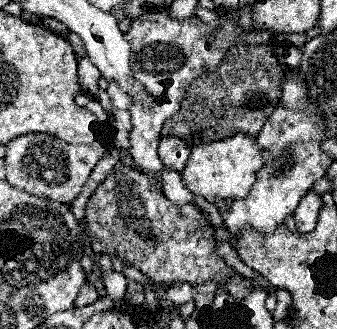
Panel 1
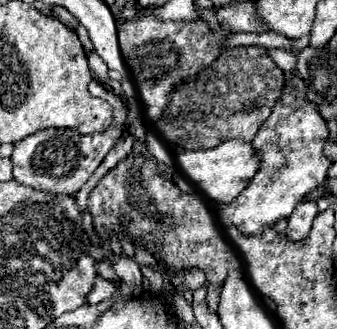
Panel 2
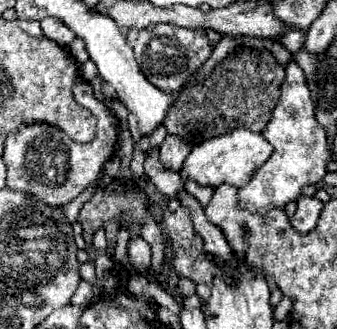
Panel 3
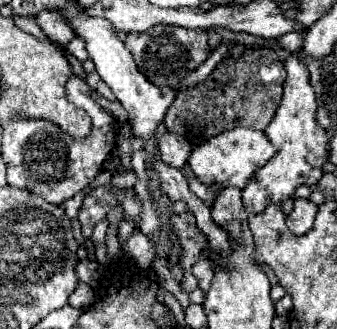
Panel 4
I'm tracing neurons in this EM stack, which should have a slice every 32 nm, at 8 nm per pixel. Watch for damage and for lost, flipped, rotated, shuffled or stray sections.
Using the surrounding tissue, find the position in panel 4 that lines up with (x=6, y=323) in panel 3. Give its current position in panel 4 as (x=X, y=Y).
(x=2, y=324)

